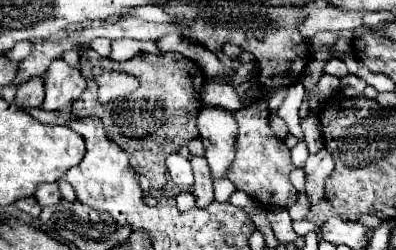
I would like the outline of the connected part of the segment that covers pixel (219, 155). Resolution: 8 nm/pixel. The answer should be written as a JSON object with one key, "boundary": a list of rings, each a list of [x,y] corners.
{"boundary":[[[204,107],[198,115],[198,131],[206,145],[206,155],[212,171],[212,179],[226,177],[234,161],[236,121],[230,111],[222,107]]]}

